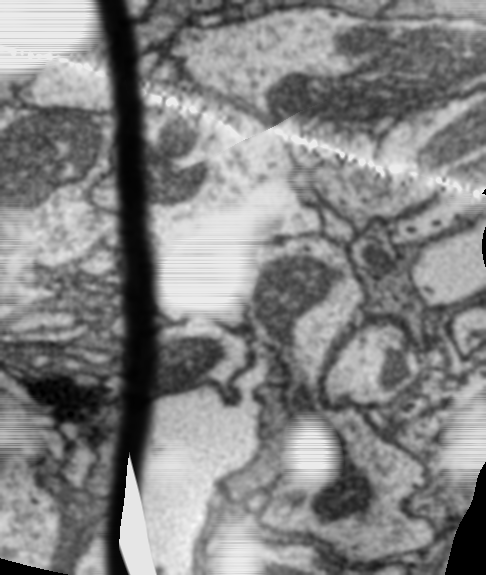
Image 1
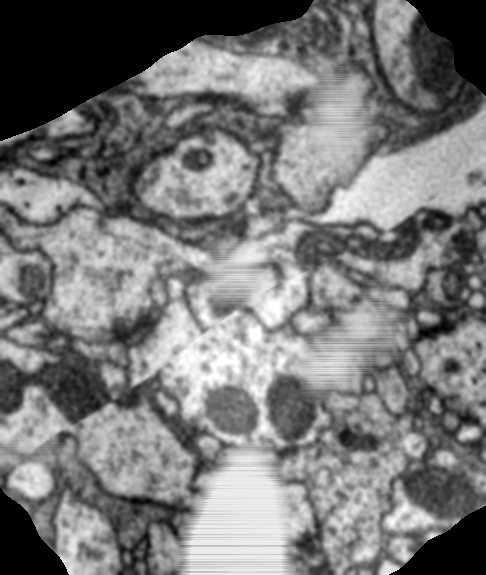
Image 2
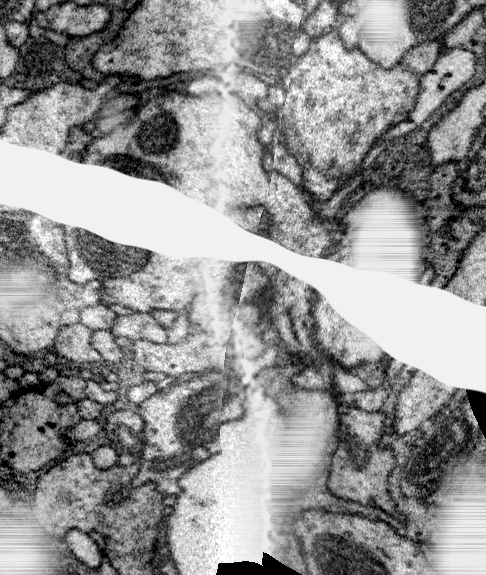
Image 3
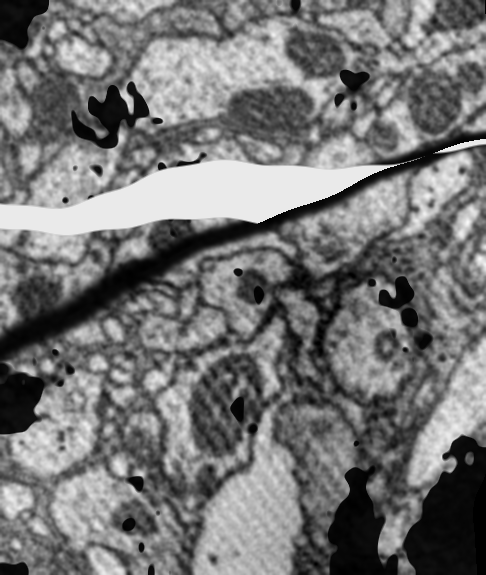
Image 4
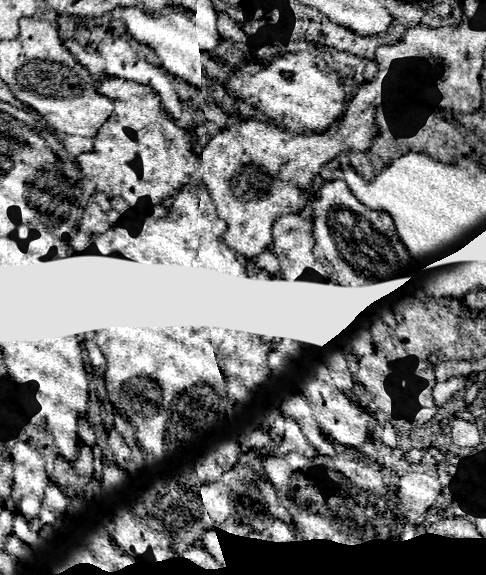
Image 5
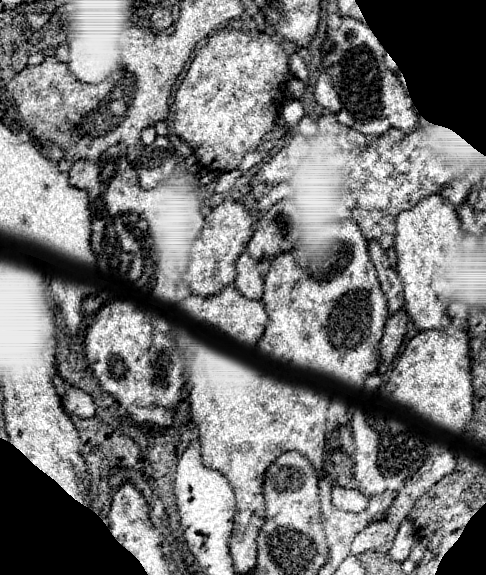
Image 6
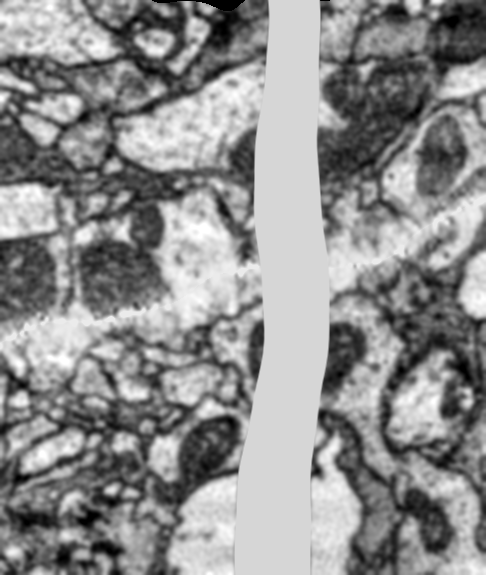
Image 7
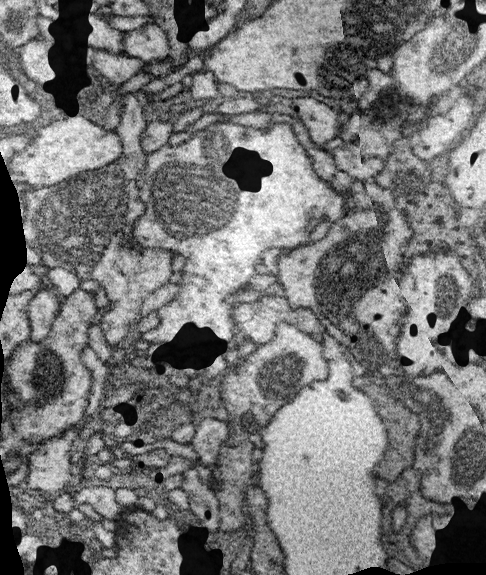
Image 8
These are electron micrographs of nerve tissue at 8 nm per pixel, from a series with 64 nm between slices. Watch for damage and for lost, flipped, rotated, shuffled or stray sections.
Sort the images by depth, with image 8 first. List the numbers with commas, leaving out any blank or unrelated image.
8, 1, 7, 5, 3, 4, 2, 6

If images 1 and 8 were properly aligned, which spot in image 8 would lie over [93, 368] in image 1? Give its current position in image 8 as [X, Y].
[187, 418]

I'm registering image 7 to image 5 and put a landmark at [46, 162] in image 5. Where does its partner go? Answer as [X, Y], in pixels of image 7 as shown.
[349, 151]

